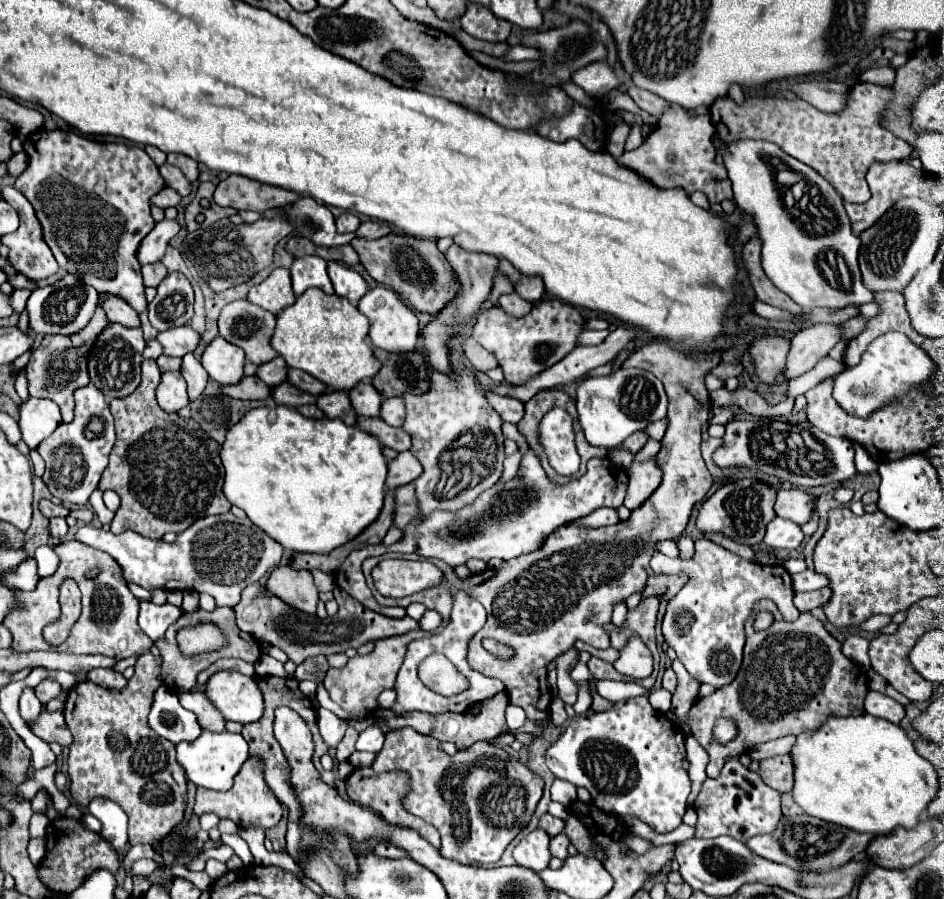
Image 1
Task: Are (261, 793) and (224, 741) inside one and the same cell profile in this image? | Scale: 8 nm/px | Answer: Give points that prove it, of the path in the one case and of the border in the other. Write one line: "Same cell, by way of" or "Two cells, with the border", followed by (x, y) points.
Two cells, with the border (197, 788), (208, 788), (209, 790), (216, 790), (217, 792), (228, 792), (233, 787), (235, 776), (243, 767), (243, 764), (249, 759), (250, 755)

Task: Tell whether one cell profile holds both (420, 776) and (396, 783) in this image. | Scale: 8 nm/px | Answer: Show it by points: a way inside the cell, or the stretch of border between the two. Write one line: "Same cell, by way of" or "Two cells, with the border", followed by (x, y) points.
Two cells, with the border (376, 773), (399, 771), (400, 773), (408, 774), (410, 792), (404, 797), (402, 803), (410, 814), (422, 818), (439, 831), (440, 849)

